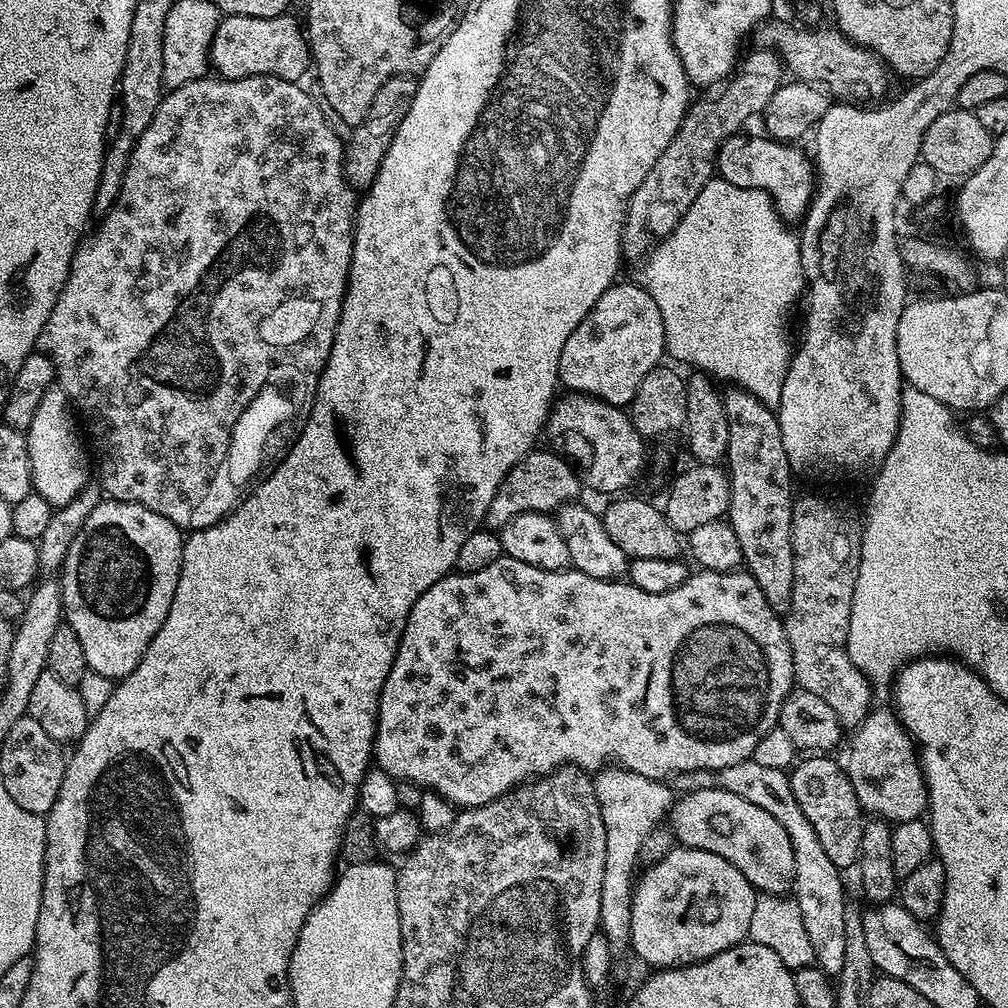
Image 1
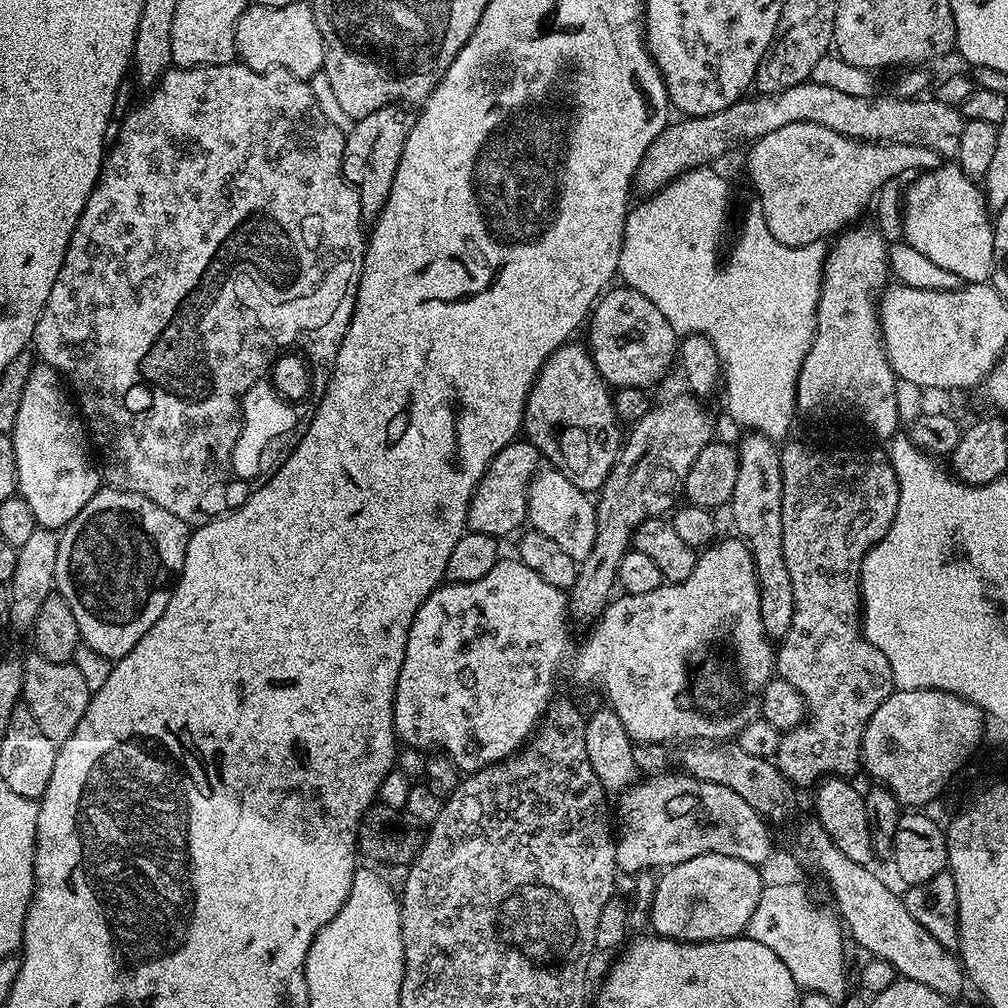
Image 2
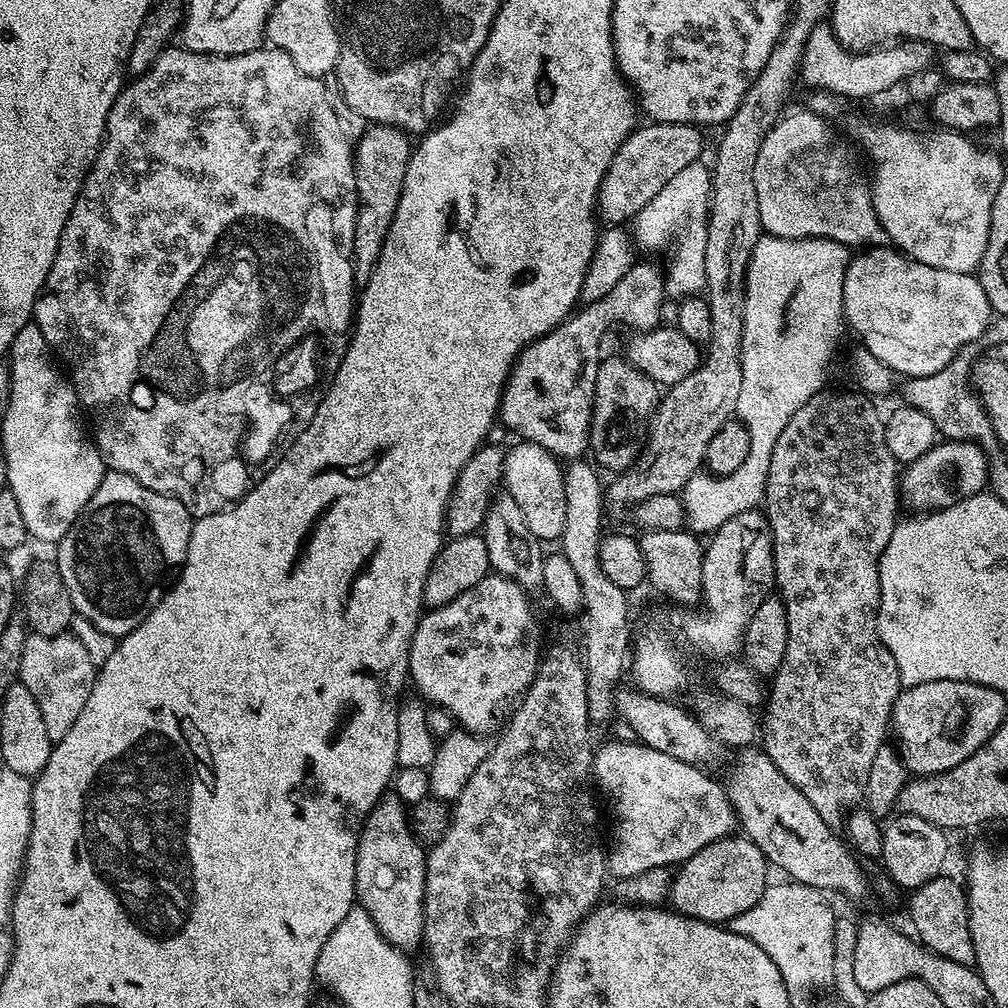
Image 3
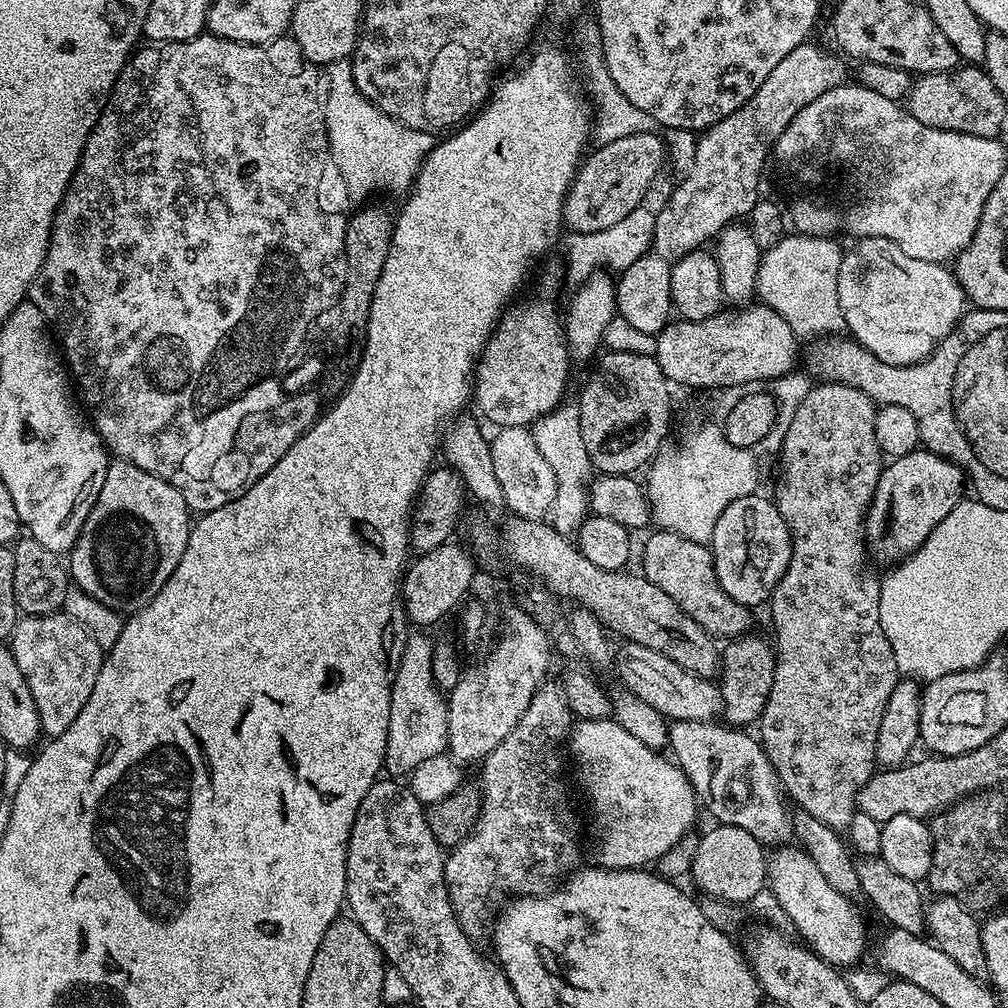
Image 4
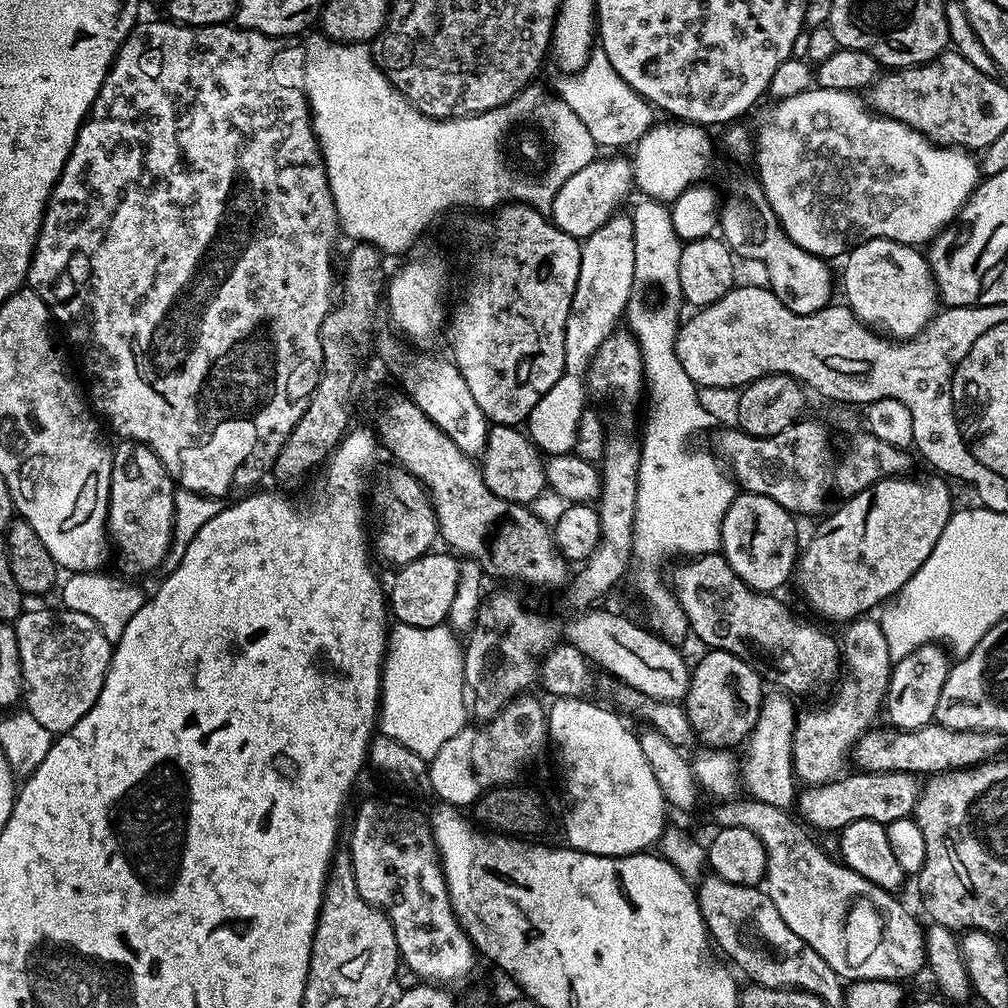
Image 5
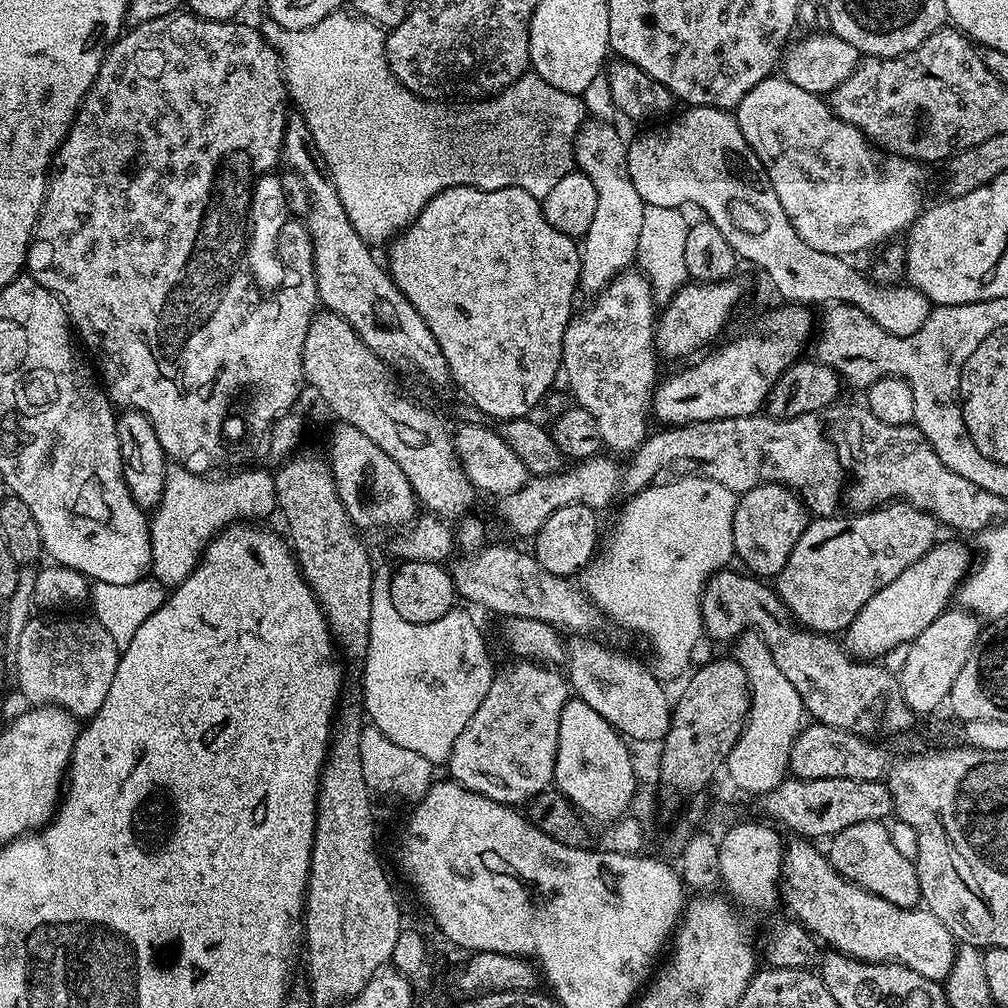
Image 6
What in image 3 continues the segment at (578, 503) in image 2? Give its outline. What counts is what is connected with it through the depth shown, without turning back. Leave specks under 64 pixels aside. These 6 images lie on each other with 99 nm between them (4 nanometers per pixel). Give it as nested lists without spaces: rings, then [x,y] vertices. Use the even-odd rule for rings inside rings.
[[[516,442],[504,453],[503,487],[518,502],[526,526],[541,542],[559,541],[566,526],[566,486],[564,485],[564,468],[561,461],[542,446],[527,442]]]

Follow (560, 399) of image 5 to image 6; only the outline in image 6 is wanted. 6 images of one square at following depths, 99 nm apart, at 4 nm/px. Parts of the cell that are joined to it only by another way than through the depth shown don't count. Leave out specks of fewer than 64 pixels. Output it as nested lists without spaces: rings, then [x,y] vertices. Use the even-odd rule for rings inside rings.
[[[592,118],[585,123],[576,136],[576,154],[574,164],[584,173],[598,194],[598,207],[594,209],[594,222],[582,238],[580,253],[579,287],[589,294],[595,294],[619,272],[636,260],[638,238],[642,235],[642,214],[644,199],[638,190],[634,190],[634,181],[630,176],[630,166],[626,162],[628,149],[626,140],[612,129],[613,125]]]

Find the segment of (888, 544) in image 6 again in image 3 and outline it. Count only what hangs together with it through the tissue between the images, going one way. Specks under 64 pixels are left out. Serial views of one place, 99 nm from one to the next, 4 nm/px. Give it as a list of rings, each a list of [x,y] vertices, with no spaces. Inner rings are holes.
[[[971,440],[938,442],[922,458],[910,462],[899,473],[898,491],[903,507],[923,514],[938,508],[949,508],[971,496],[979,496],[989,487],[988,456],[979,444]]]

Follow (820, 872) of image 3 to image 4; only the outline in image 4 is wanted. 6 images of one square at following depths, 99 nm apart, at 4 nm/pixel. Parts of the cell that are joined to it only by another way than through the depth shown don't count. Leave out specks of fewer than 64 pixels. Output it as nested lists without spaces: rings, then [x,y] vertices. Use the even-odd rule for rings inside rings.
[[[707,720],[671,721],[670,752],[675,763],[686,774],[699,803],[708,804],[713,821],[738,826],[765,846],[787,845],[793,839],[790,808],[764,745],[748,733],[751,731],[721,724]]]

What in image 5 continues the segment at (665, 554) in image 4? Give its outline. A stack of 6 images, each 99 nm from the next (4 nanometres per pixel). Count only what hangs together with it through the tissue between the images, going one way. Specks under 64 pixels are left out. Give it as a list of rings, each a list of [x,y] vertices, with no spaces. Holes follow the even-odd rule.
[[[719,551],[708,552],[705,556],[685,559],[676,569],[670,572],[670,587],[676,595],[676,601],[688,619],[691,632],[705,643],[708,650],[717,648],[723,652],[734,654],[751,664],[769,685],[777,684],[777,689],[785,693],[812,692],[819,680],[835,681],[842,672],[842,648],[835,640],[827,636],[820,628],[799,620],[782,601],[779,595],[767,592],[756,592],[726,562],[726,558]]]

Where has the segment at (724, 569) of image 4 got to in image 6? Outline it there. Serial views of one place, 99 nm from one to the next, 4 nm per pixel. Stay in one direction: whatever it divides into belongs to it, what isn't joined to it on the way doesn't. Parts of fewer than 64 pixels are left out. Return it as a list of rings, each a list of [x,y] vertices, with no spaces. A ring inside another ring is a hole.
[[[763,484],[743,493],[736,501],[734,510],[735,559],[745,564],[749,573],[760,578],[774,578],[786,566],[794,542],[806,530],[810,513],[804,501],[783,484]],[[748,567],[748,568],[747,568]]]

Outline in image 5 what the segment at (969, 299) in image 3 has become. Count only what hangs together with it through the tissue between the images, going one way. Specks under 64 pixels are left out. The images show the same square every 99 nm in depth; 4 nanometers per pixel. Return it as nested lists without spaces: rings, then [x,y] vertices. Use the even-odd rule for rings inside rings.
[[[868,239],[851,249],[844,262],[845,303],[873,331],[891,339],[908,339],[920,333],[936,314],[936,284],[927,257],[915,245]]]

